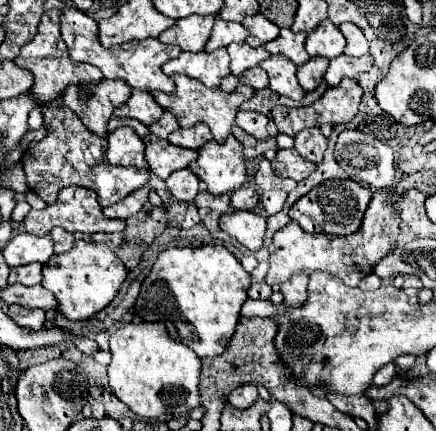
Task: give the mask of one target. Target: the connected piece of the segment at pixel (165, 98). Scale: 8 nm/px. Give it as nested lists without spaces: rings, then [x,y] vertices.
[[[172,76],[174,82],[176,82],[176,92],[174,94],[164,94],[164,92],[152,92],[152,96],[158,100],[158,104],[164,108],[164,110],[170,110],[174,112],[174,116],[178,118],[180,126],[182,128],[192,128],[194,124],[198,122],[204,122],[210,126],[212,134],[214,134],[214,140],[224,144],[228,134],[232,132],[232,126],[234,126],[234,118],[242,106],[242,102],[250,100],[254,96],[254,88],[238,88],[238,92],[232,92],[232,94],[226,94],[224,90],[220,88],[202,88],[202,84],[198,84],[198,80],[190,80],[186,76]]]

